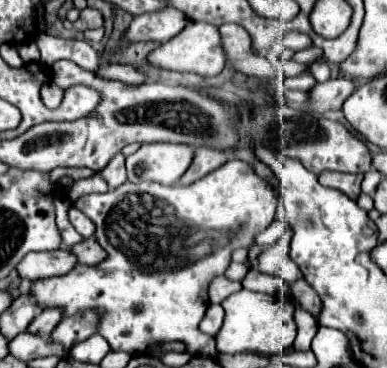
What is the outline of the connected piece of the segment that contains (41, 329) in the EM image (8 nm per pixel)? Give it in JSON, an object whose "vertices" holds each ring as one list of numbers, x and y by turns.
{"vertices":[[54,308,54,310,40,310,34,316,34,320,30,322,28,332,30,334,38,334,38,336,48,336,60,320,62,320,62,310,58,310,58,308]]}

